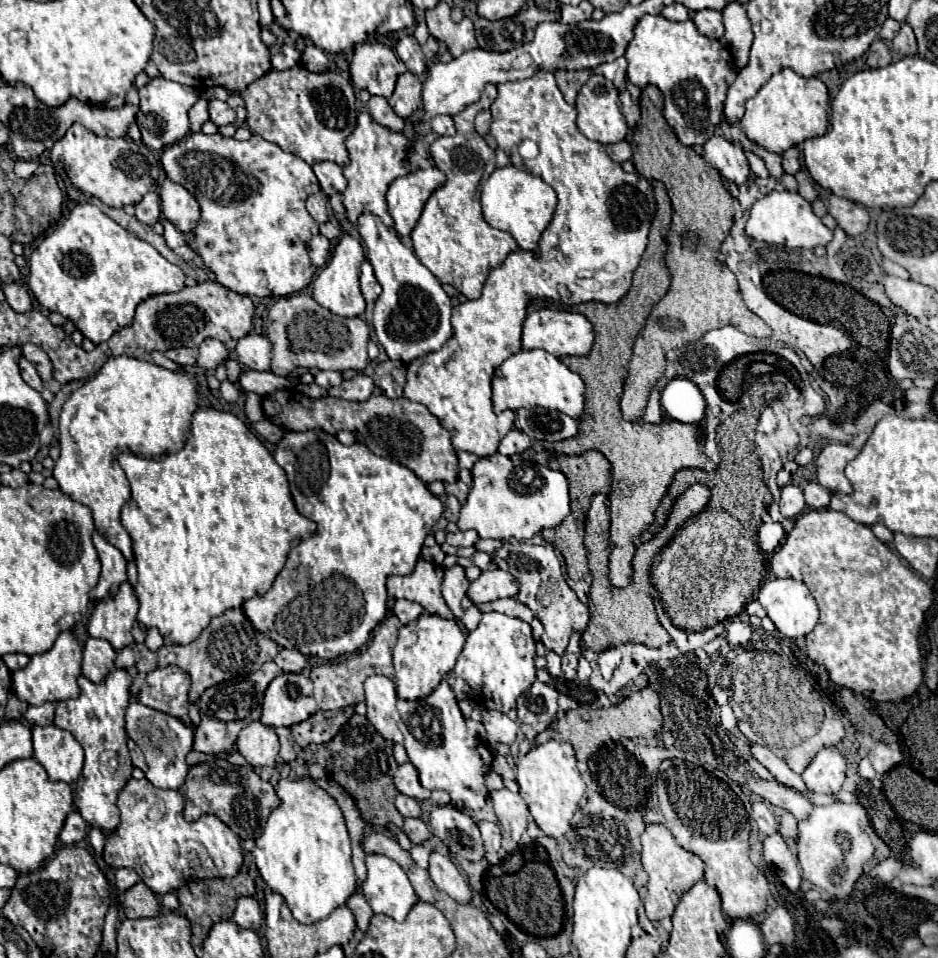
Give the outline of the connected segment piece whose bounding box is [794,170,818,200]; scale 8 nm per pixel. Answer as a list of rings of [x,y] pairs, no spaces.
[[[798,170],[798,172],[794,174],[794,178],[796,178],[796,182],[798,182],[798,194],[800,194],[800,196],[804,196],[806,200],[814,200],[814,198],[818,196],[818,192],[816,192],[814,186],[812,186],[810,176],[808,176],[804,170]]]

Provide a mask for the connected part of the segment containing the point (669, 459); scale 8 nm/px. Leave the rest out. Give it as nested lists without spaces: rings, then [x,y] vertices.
[[[652,182],[656,196],[656,216],[652,220],[648,246],[642,256],[640,266],[634,272],[634,282],[630,292],[616,304],[588,302],[580,304],[578,312],[584,314],[596,332],[594,346],[588,356],[566,356],[562,362],[572,372],[576,372],[586,384],[586,404],[584,412],[578,418],[578,434],[570,440],[574,444],[556,442],[556,453],[579,455],[586,450],[602,452],[612,464],[612,478],[616,490],[608,494],[610,498],[610,582],[616,588],[624,588],[632,578],[632,556],[636,552],[634,538],[640,536],[650,522],[654,520],[654,510],[658,508],[662,496],[666,494],[672,478],[682,468],[702,468],[714,470],[716,466],[704,452],[700,452],[697,438],[697,426],[684,424],[678,420],[664,420],[662,424],[650,424],[641,421],[629,422],[620,414],[620,396],[622,384],[628,374],[628,364],[632,358],[632,346],[640,332],[640,326],[646,324],[652,304],[656,304],[670,286],[670,274],[664,264],[666,240],[660,226],[670,226],[672,206],[662,182]]]

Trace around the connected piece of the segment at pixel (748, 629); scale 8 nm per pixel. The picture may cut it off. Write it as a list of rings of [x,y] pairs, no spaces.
[[[740,618],[726,622],[726,638],[730,644],[746,644],[752,638],[752,626]]]

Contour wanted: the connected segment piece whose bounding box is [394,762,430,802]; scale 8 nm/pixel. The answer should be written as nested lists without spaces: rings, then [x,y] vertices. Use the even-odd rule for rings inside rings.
[[[406,762],[406,764],[402,764],[402,766],[398,768],[398,772],[394,774],[394,786],[396,786],[396,790],[398,790],[400,794],[406,794],[406,796],[416,798],[416,800],[420,800],[420,802],[430,798],[430,792],[420,786],[420,782],[418,782],[418,772],[416,772],[416,768],[414,768],[410,762]]]

